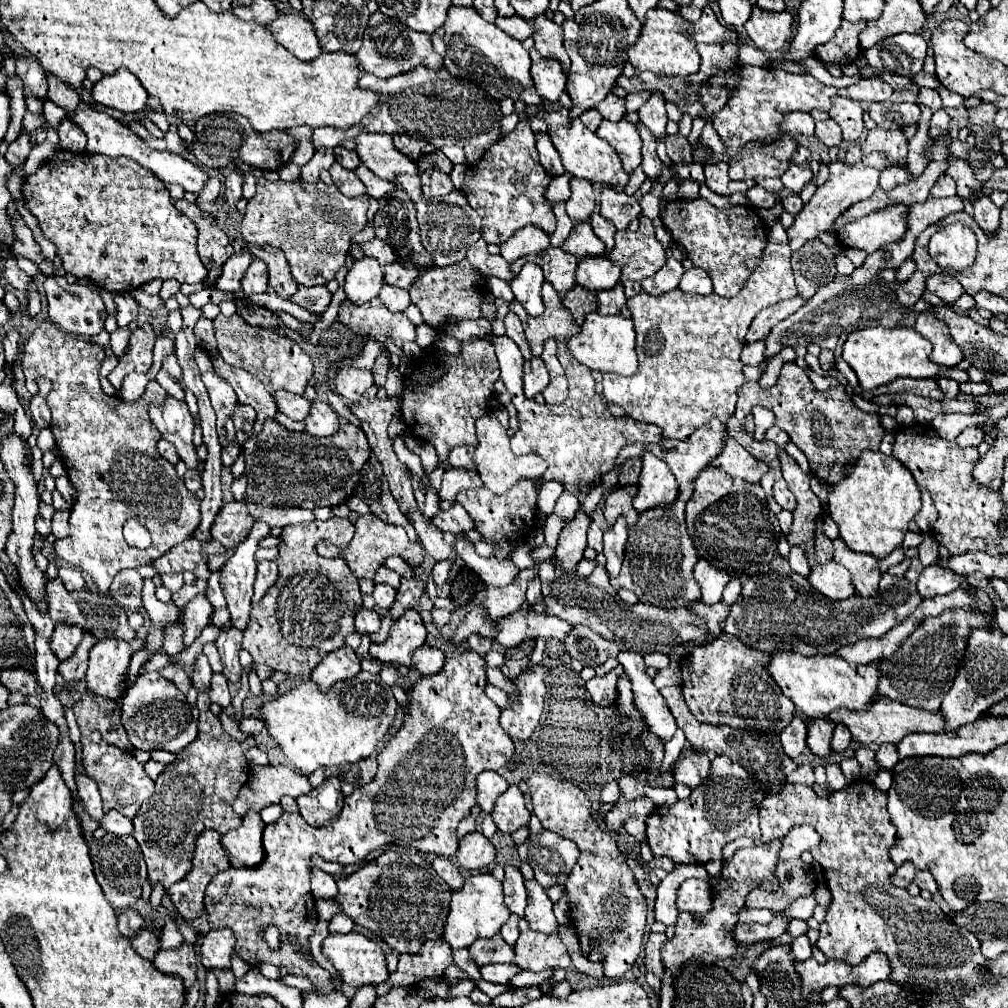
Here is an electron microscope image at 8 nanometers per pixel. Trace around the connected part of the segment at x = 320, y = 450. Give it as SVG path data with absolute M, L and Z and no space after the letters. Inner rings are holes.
M267 420L261 434L245 442L243 452L249 482L247 494L251 494L257 504L299 506L307 510L343 504L353 494L359 472L369 460L365 432L349 422L343 422L335 436L313 438L305 432L289 432L275 420Z

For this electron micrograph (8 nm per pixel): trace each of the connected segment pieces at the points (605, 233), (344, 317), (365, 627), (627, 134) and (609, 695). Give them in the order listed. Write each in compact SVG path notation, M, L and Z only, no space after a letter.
M593 212L589 220L591 220L591 226L593 226L593 232L603 240L605 250L611 252L615 248L615 240L613 238L615 238L617 228L609 220L603 220L603 216L599 216L599 212Z
M379 298L369 300L363 306L355 306L349 300L339 304L337 320L351 332L363 336L391 336L403 342L415 340L415 326L403 312L391 312L383 306Z
M361 606L357 610L357 614L355 614L355 628L357 628L357 632L373 634L373 632L379 630L379 624L381 624L381 620L379 620L375 610L369 610L365 606Z
M603 120L597 128L597 134L607 140L619 154L623 162L623 170L631 174L641 164L641 138L637 134L635 124L631 122L607 122Z
M621 666L613 668L611 672L607 672L605 676L595 676L591 678L585 688L591 694L591 700L597 706L611 706L615 702L615 684L617 684L617 676L619 672L623 672Z

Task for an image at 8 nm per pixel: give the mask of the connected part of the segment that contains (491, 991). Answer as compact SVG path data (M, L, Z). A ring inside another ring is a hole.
M479 980L477 982L477 987L484 992L485 994L487 994L489 997L496 998L498 995L502 994L503 992L505 992L508 989L507 985L503 985L503 984L496 984L496 983L492 983L492 982L488 982L485 980Z

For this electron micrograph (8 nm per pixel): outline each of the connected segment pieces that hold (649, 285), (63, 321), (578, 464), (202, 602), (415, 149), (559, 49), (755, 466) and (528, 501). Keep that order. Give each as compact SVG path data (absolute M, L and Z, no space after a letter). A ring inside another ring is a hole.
M669 256L667 262L665 262L665 266L659 268L659 270L655 272L655 276L645 278L645 280L641 282L641 284L643 284L643 290L645 290L647 294L655 294L655 296L659 296L659 294L663 294L663 292L667 292L667 290L675 290L677 284L679 284L679 280L681 280L681 276L683 276L683 272L685 272L685 270L683 270L681 262L675 260L673 256Z
M49 276L43 284L45 294L47 294L47 302L49 302L49 318L63 330L77 334L77 336L95 336L103 330L105 318L107 318L107 308L101 300L101 296L83 286L83 284L67 284L67 280L63 276Z
M493 336L493 346L495 354L499 360L501 368L501 380L511 394L511 402L515 404L519 412L519 430L517 440L527 440L527 448L543 456L543 460L549 464L547 472L543 474L543 480L549 482L554 480L563 485L573 484L591 484L597 474L607 474L613 470L619 452L627 444L653 444L661 440L659 428L643 422L635 422L627 416L615 418L609 414L605 402L601 396L595 392L595 380L591 376L591 370L583 364L579 364L573 356L569 356L567 346L563 340L559 340L559 350L557 358L565 370L569 383L569 396L563 404L537 404L535 400L529 400L523 394L521 386L521 370L523 370L523 356L519 346L509 338L509 336Z
M201 594L197 598L193 598L187 606L185 606L185 614L181 618L181 626L185 630L183 634L183 648L187 650L195 638L199 638L201 630L207 626L209 616L213 612L213 606L209 604L209 600Z
M395 134L393 142L395 142L395 148L411 160L417 160L421 154L425 154L425 146L427 146L425 142L415 140L411 136L403 136L403 134Z
M545 16L531 18L529 22L531 22L529 26L535 30L531 36L535 40L535 50L545 58L559 58L559 62L563 64L567 72L567 52L563 48L563 28Z
M727 440L721 454L711 460L711 466L721 468L725 474L733 478L743 478L747 482L759 482L763 474L769 472L769 464L753 458L741 444L735 440Z
M519 482L515 488L507 490L503 496L495 496L489 488L471 488L459 492L457 500L461 506L469 512L469 516L475 520L477 530L485 536L487 542L505 542L517 536L523 536L523 532L531 530L535 524L535 514L537 514L537 492L533 482Z

